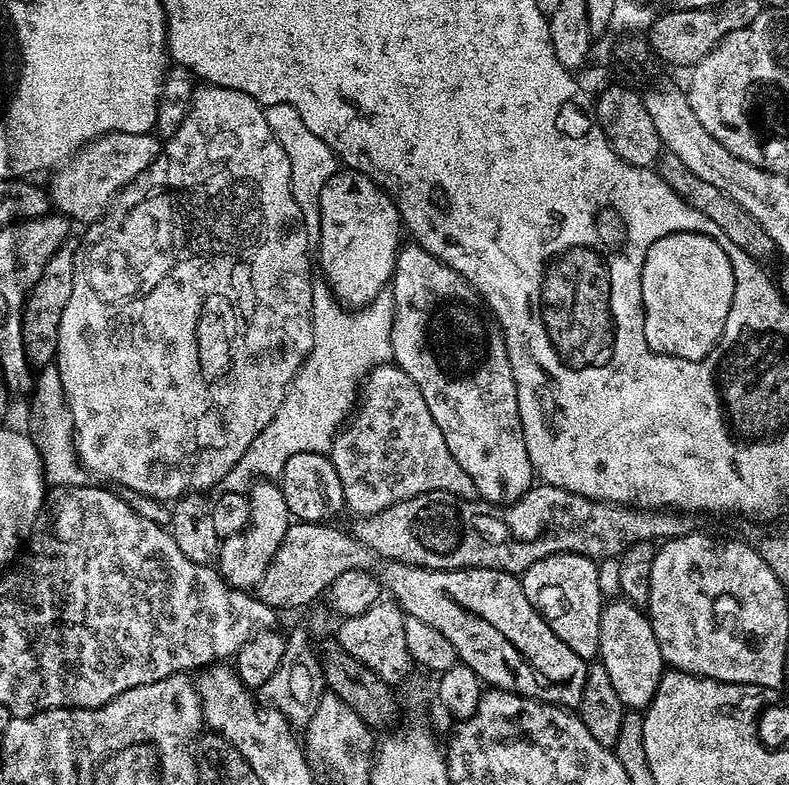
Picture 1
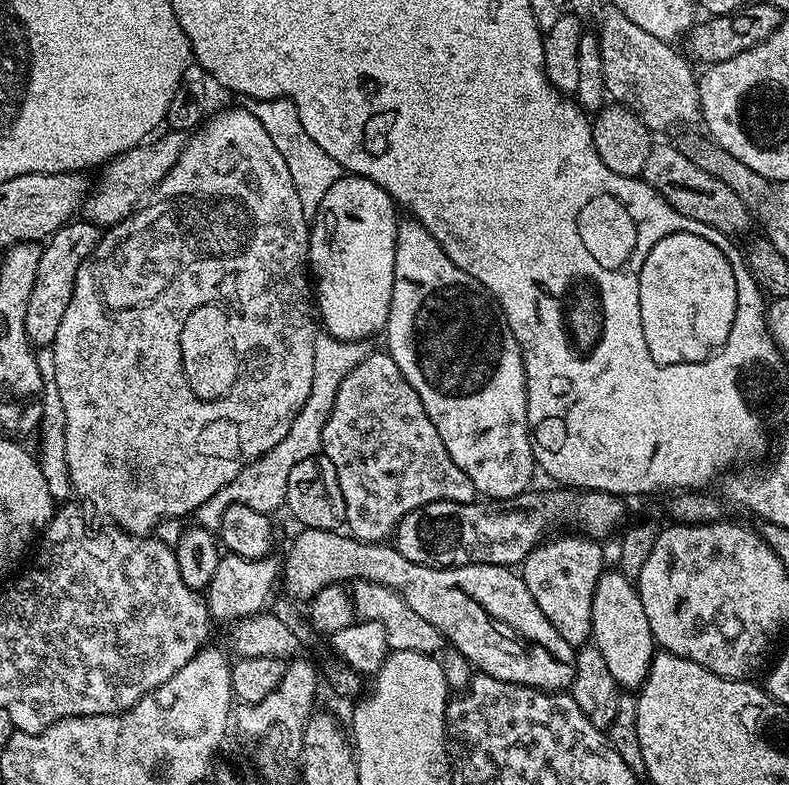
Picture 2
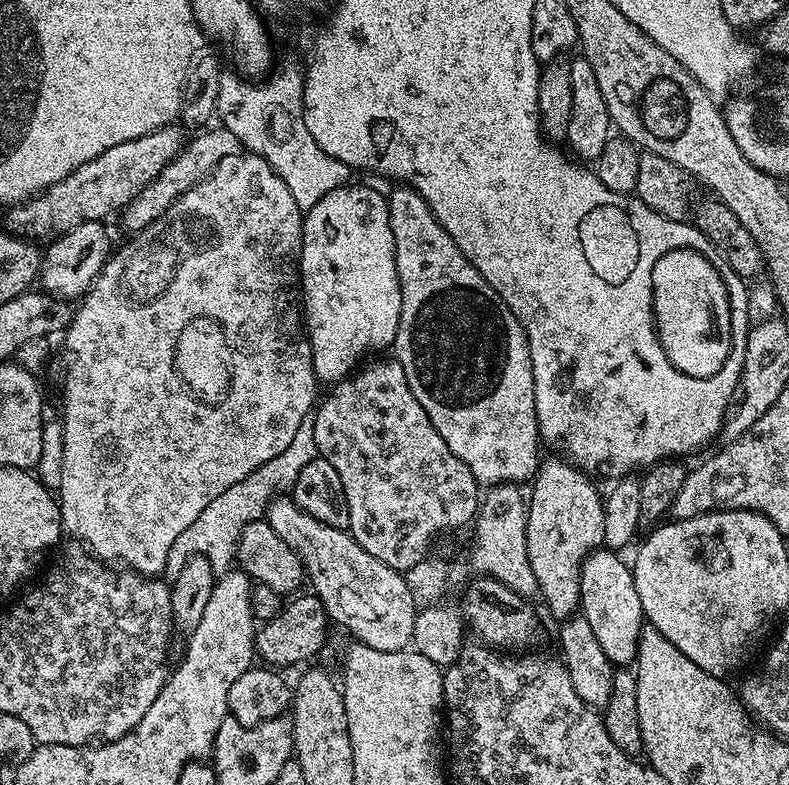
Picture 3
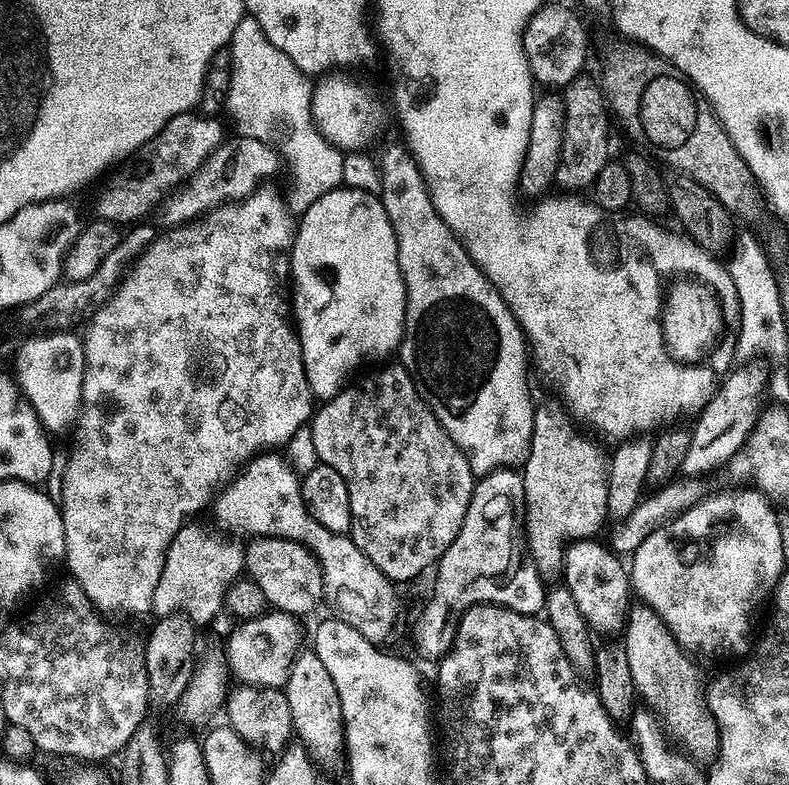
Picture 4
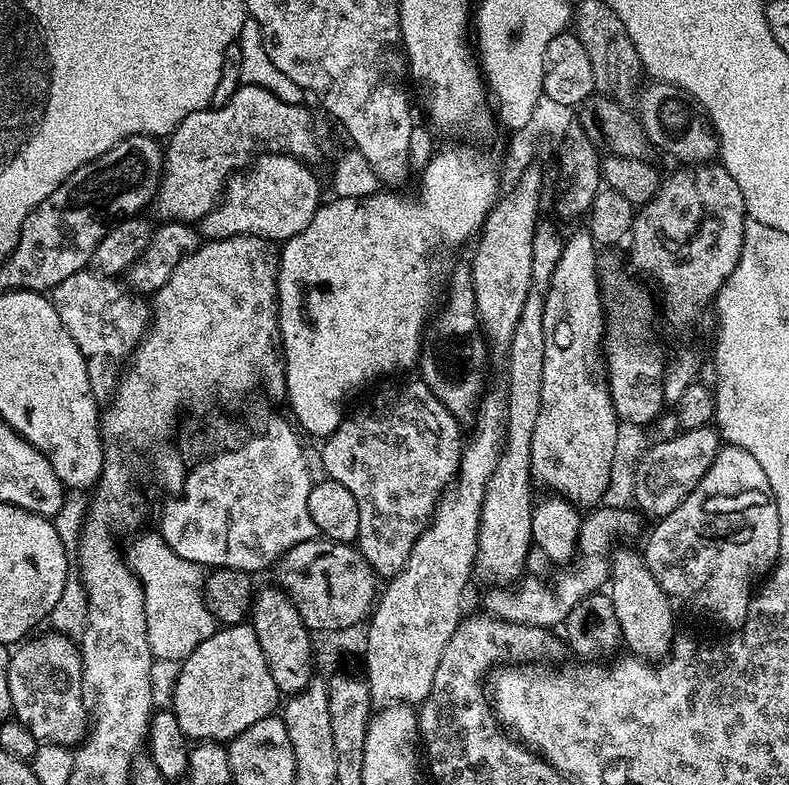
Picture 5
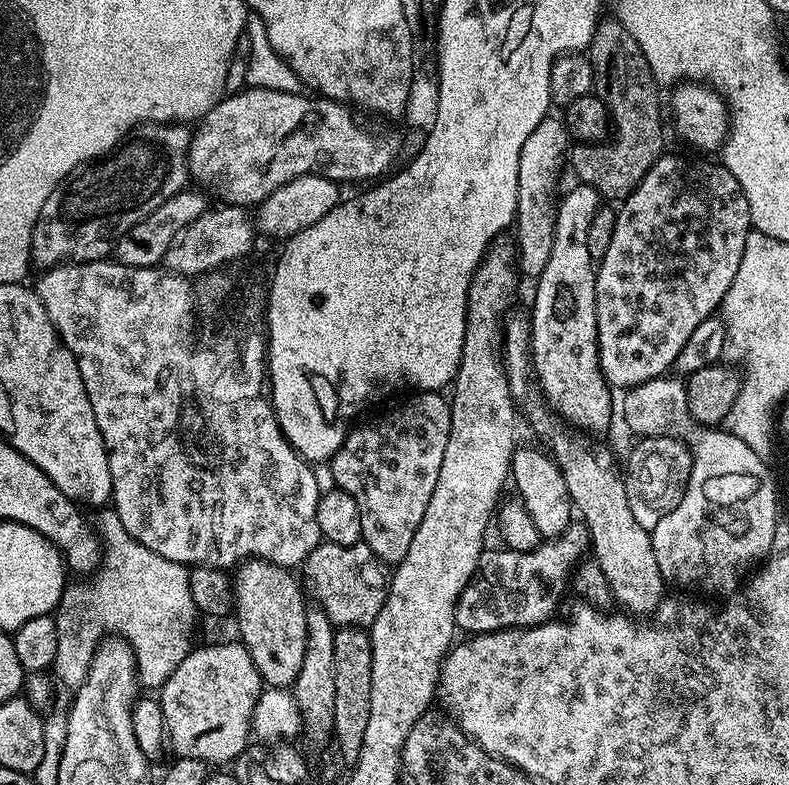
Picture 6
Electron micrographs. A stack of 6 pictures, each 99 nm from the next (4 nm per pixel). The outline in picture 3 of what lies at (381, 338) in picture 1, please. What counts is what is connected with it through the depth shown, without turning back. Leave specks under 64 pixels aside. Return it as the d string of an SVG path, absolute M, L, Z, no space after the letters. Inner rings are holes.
M311 418L302 422L294 434L294 442L278 454L278 458L270 458L258 470L251 472L242 482L230 486L226 494L218 494L182 534L174 542L169 556L172 558L172 568L182 570L182 566L192 556L204 556L210 562L213 573L223 574L233 567L236 559L236 543L240 537L240 531L250 523L251 520L259 520L268 511L268 504L277 494L284 494L291 489L292 484L298 478L302 466L306 462L317 459L316 443L314 442L314 422Z

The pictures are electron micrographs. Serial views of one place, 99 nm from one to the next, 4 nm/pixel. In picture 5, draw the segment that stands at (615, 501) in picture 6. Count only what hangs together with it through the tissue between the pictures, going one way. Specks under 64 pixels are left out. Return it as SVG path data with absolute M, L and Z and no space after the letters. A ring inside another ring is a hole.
M632 548L620 549L610 560L610 595L614 614L622 626L622 644L631 655L641 660L659 662L669 655L678 629L672 621L673 601L658 586L654 574L650 574L643 555Z

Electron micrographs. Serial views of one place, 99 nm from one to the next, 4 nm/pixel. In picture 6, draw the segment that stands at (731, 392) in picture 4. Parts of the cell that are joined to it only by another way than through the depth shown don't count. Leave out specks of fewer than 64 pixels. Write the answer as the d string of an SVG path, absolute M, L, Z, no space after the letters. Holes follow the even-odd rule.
M645 436L633 443L626 461L628 465L626 463L623 465L622 475L630 511L634 518L638 518L638 526L651 530L658 526L658 522L662 522L662 518L666 518L666 514L670 514L670 510L674 510L674 506L678 506L678 502L683 498L692 469L692 454L688 451L687 444L674 436Z

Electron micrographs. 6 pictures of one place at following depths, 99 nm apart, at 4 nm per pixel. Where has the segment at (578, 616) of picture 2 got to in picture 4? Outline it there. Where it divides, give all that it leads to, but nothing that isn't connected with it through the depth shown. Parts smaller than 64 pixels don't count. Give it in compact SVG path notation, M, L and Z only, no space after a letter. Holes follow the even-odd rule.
M544 404L532 414L532 441L528 457L522 465L525 482L524 528L527 532L528 554L541 573L548 574L564 563L566 545L574 540L586 540L597 535L596 531L609 519L607 486L609 457L588 436L576 429L577 421L567 407Z

